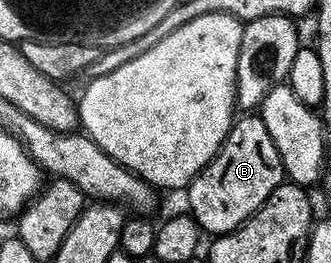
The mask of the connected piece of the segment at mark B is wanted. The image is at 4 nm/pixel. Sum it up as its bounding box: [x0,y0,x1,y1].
[186,112,286,236]

